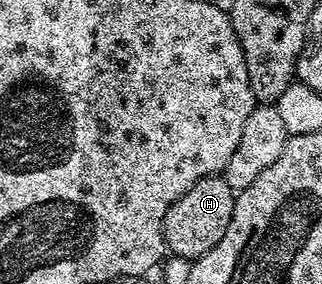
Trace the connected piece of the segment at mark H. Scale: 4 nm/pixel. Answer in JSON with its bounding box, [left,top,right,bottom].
[164,175,236,261]

